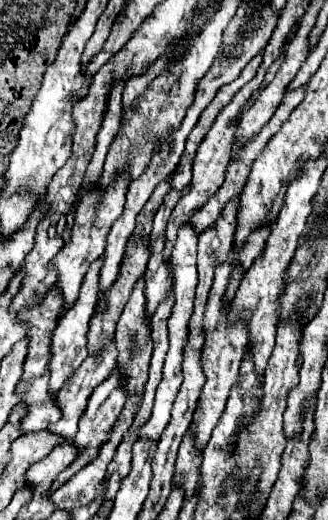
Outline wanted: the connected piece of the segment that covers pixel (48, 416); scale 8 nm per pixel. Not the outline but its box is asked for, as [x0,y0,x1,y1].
[17,371,61,433]

